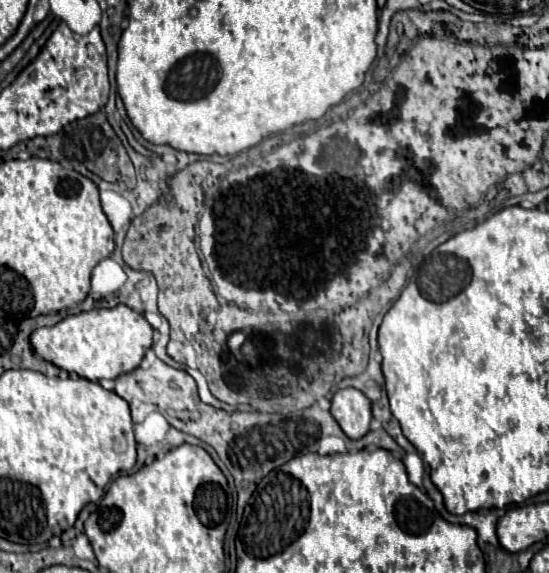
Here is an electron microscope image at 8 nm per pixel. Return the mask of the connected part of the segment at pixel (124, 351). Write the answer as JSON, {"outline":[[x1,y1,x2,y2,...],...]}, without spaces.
{"outline":[[127,305,71,315,61,323,53,327,41,327,31,335,31,345,43,359,89,381,115,379,121,373,137,369,151,343,153,327,141,313]]}

